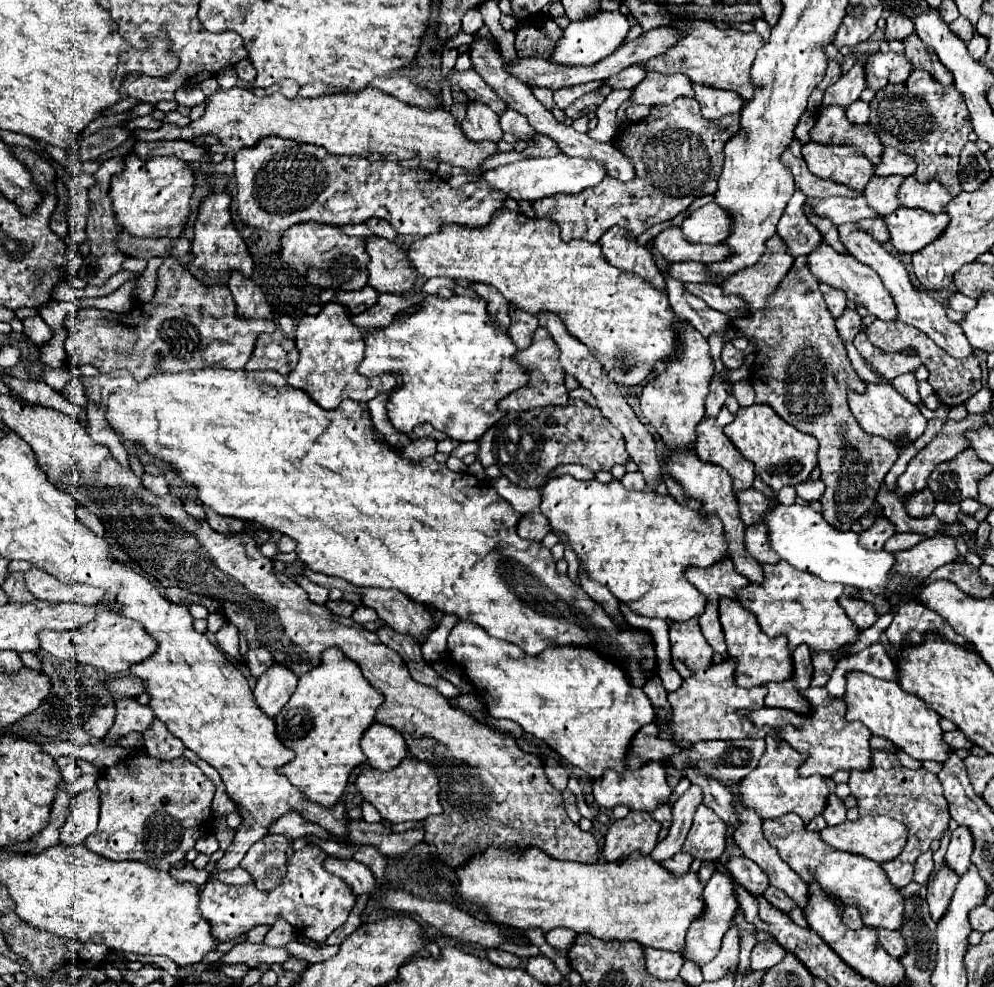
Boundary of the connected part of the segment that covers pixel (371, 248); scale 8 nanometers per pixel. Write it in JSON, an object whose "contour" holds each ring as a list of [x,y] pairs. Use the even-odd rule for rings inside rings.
{"contour":[[[367,236],[367,254],[369,254],[369,284],[377,292],[409,292],[417,280],[415,270],[407,258],[407,252],[397,244],[379,238]]]}

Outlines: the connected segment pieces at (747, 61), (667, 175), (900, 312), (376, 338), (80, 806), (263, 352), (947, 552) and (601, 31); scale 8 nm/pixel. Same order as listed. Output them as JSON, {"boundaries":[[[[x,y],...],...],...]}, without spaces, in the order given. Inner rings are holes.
{"boundaries":[[[[673,20],[667,24],[681,32],[681,40],[669,48],[669,52],[657,54],[653,60],[645,60],[645,70],[655,70],[663,74],[681,72],[691,78],[691,82],[705,84],[709,88],[719,90],[735,90],[743,100],[753,96],[753,84],[749,76],[749,68],[755,60],[755,52],[763,46],[763,40],[757,32],[741,32],[741,30],[719,30],[711,20]]],[[[677,98],[673,104],[653,106],[645,120],[627,124],[625,132],[615,138],[619,152],[633,160],[637,180],[619,182],[605,176],[601,184],[579,194],[541,198],[533,202],[535,216],[557,222],[563,240],[581,238],[597,242],[611,226],[625,228],[629,236],[637,238],[651,226],[685,212],[699,194],[715,194],[721,176],[723,148],[727,140],[737,134],[737,126],[739,114],[729,114],[717,122],[705,120],[695,98]]],[[[841,224],[841,226],[839,226],[839,238],[841,238],[843,246],[845,246],[859,262],[869,264],[869,266],[881,276],[883,286],[885,286],[885,288],[891,292],[891,296],[893,296],[893,302],[895,302],[895,306],[897,306],[897,318],[899,318],[901,322],[911,324],[911,326],[919,328],[921,332],[925,332],[939,348],[943,348],[949,356],[953,356],[953,358],[957,358],[957,360],[965,360],[965,358],[969,358],[969,356],[975,356],[975,352],[973,352],[971,344],[965,340],[965,334],[961,332],[959,324],[951,322],[951,320],[945,316],[945,308],[943,308],[935,298],[931,298],[925,290],[919,290],[919,288],[915,288],[915,286],[911,284],[909,274],[907,274],[907,270],[905,270],[905,266],[901,264],[899,258],[895,258],[893,254],[889,254],[889,252],[887,252],[879,242],[875,242],[867,232],[859,230],[857,224]]],[[[425,294],[413,308],[415,312],[411,314],[395,314],[393,322],[385,328],[365,330],[363,340],[367,350],[358,371],[371,378],[381,374],[397,374],[403,378],[403,384],[393,390],[387,400],[387,416],[397,432],[409,434],[419,424],[431,424],[435,430],[445,432],[457,442],[479,440],[483,432],[487,432],[487,428],[503,416],[503,412],[497,410],[497,402],[527,382],[525,368],[511,360],[517,348],[507,332],[491,326],[485,310],[487,302],[483,298],[467,298],[457,294],[451,298],[441,298],[437,294]]],[[[91,788],[75,796],[67,822],[61,828],[61,842],[73,846],[83,844],[85,838],[97,830],[97,824],[99,824],[99,792],[97,788]]],[[[281,330],[273,334],[257,336],[255,350],[245,364],[247,370],[275,370],[279,374],[289,374],[299,360],[299,352],[293,340],[285,338]]],[[[937,536],[927,538],[909,550],[895,552],[893,556],[893,572],[899,572],[899,576],[921,576],[921,580],[925,580],[935,568],[955,560],[959,552],[955,548],[955,538]]],[[[601,10],[593,18],[571,22],[563,30],[563,36],[557,40],[553,52],[549,54],[549,60],[559,64],[559,66],[583,66],[583,64],[591,66],[591,64],[607,58],[619,44],[623,44],[623,38],[627,36],[627,30],[629,30],[629,22],[627,22],[625,14]]]]}

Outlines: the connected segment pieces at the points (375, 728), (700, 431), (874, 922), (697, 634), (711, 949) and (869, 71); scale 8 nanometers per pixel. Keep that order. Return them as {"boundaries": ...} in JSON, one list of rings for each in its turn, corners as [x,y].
{"boundaries":[[[[373,722],[365,730],[361,738],[361,750],[367,756],[367,762],[381,772],[395,768],[407,756],[403,736],[399,736],[397,730],[379,722]]],[[[727,406],[721,408],[717,418],[703,418],[697,424],[697,442],[695,452],[701,456],[701,460],[707,460],[711,464],[721,464],[729,476],[733,478],[733,490],[747,490],[751,488],[751,482],[755,478],[753,464],[733,448],[731,440],[723,434],[725,424],[733,422],[733,414],[727,410]]],[[[785,814],[775,820],[765,820],[763,834],[769,840],[769,844],[779,850],[781,858],[807,884],[815,880],[823,892],[835,896],[843,906],[849,904],[857,906],[865,926],[873,926],[873,928],[881,926],[887,930],[897,930],[901,926],[901,918],[903,918],[901,894],[897,892],[895,886],[889,884],[883,868],[877,862],[865,856],[845,854],[845,852],[837,852],[835,848],[829,848],[825,842],[821,842],[817,832],[811,832],[803,826],[803,820],[797,814]]],[[[697,618],[687,622],[673,622],[669,626],[671,658],[681,678],[687,678],[697,668],[707,668],[713,658],[713,648],[703,638]]],[[[713,872],[711,880],[707,882],[707,886],[703,888],[703,914],[693,920],[693,924],[689,926],[689,932],[685,936],[685,948],[683,948],[683,958],[695,962],[697,966],[705,966],[707,962],[711,962],[721,948],[721,940],[727,932],[727,928],[733,924],[733,916],[737,912],[737,900],[733,894],[733,878],[723,874],[723,872]]],[[[889,48],[885,52],[875,52],[865,62],[865,84],[869,90],[881,90],[887,84],[905,82],[909,72],[913,70],[911,62],[905,54],[895,54]]]]}

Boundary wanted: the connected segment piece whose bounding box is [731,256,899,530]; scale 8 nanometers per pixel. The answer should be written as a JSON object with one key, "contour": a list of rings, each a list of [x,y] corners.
{"contour":[[[795,258],[793,268],[769,298],[769,306],[765,310],[755,312],[747,318],[731,320],[731,324],[737,332],[741,332],[749,342],[755,344],[755,360],[751,364],[749,376],[749,382],[755,388],[755,402],[769,404],[785,422],[793,424],[801,432],[813,434],[819,440],[817,460],[821,468],[821,480],[827,486],[821,496],[823,516],[831,526],[839,530],[849,530],[849,526],[875,502],[879,484],[893,466],[893,462],[899,458],[899,452],[895,444],[889,444],[889,440],[869,436],[863,428],[859,428],[857,420],[851,416],[851,410],[847,406],[847,388],[851,386],[853,390],[863,392],[865,382],[855,374],[847,358],[847,350],[841,338],[837,336],[835,318],[831,316],[829,308],[825,308],[819,282],[807,270],[807,258]]]}

